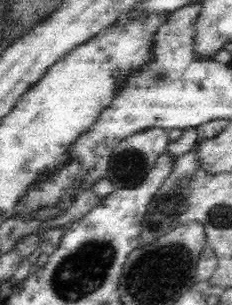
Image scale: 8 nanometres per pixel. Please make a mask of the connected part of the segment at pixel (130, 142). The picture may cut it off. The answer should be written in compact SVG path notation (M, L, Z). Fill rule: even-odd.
M162 127L142 129L120 141L111 152L107 178L119 189L137 187L145 175L155 167L155 163L166 154L165 147L169 143L169 131Z

